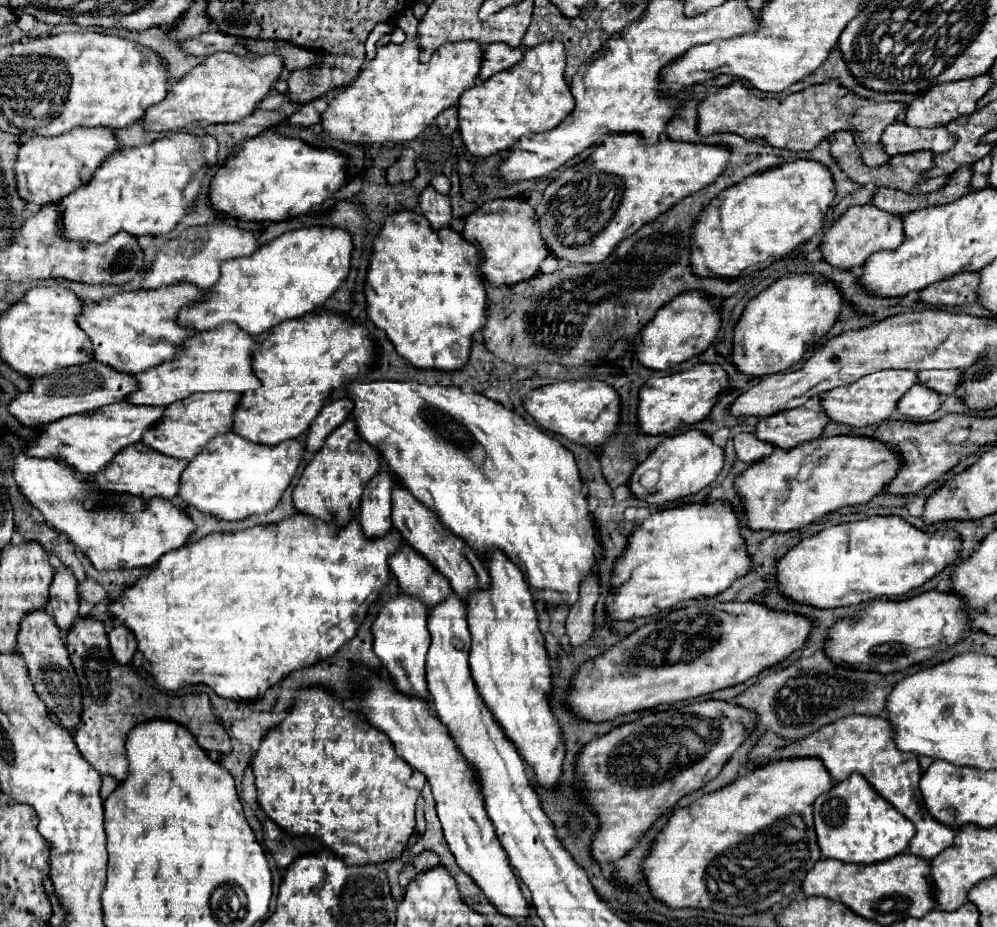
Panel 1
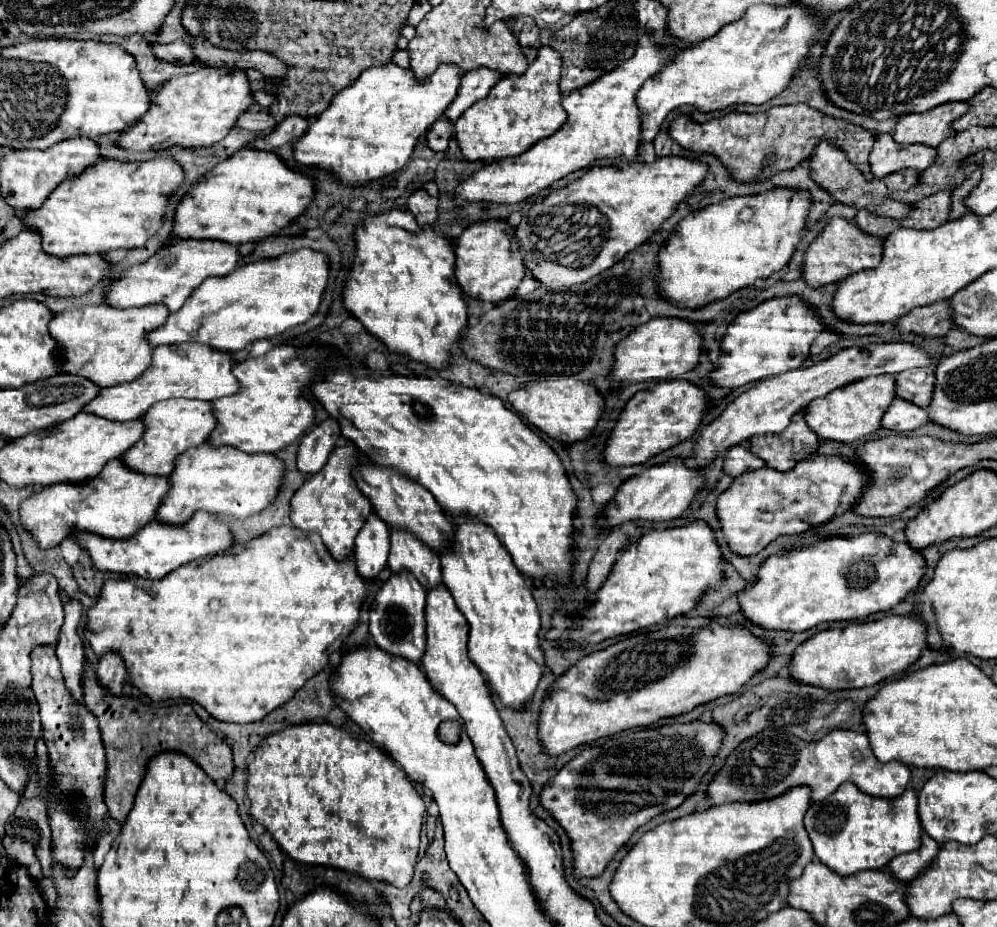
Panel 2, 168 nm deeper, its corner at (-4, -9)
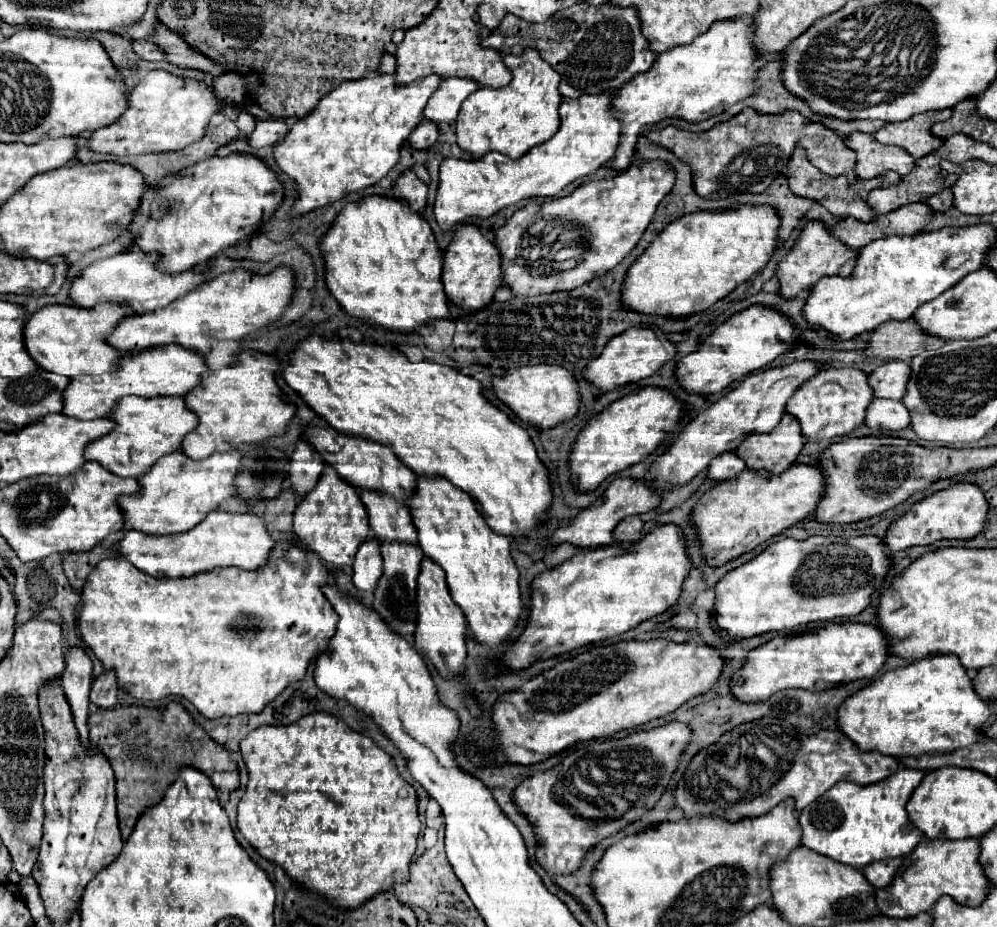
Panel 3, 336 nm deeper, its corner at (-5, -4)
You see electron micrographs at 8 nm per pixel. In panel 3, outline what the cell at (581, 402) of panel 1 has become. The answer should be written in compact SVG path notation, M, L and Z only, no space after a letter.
M535 365L535 367L521 367L521 369L511 369L501 377L493 379L495 395L513 409L513 413L525 421L531 423L539 429L551 429L563 421L571 421L581 405L581 395L579 395L579 385L575 377L567 371L561 369L559 365Z

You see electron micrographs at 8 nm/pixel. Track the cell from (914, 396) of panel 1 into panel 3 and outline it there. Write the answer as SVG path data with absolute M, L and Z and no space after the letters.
M873 399L873 405L869 405L865 423L871 429L899 431L911 425L911 411L901 401Z

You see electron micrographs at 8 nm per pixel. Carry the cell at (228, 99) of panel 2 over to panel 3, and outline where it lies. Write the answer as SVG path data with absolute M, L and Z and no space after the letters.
M155 69L149 71L129 93L129 109L113 125L93 131L89 147L97 153L111 153L119 157L185 149L187 145L203 139L211 117L221 113L225 105L227 101L217 97L213 91L211 75L205 75L205 79L185 79L169 71Z

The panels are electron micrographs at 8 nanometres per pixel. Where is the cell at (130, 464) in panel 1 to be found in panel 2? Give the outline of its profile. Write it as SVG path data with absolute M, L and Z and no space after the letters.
M114 458L96 478L88 482L48 486L34 492L20 504L20 526L32 534L40 550L60 546L62 540L74 536L76 532L92 532L114 540L130 538L142 526L154 520L154 512L168 490L170 484L166 476L146 476L132 472L118 458Z

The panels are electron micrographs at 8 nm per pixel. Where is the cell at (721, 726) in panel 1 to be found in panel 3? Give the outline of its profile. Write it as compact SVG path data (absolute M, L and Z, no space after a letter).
M671 721L651 731L631 733L623 739L583 743L575 751L571 751L559 765L527 777L515 789L513 799L519 811L523 811L525 817L529 817L529 821L535 827L539 839L539 851L537 851L539 865L551 875L577 873L583 857L591 847L619 833L621 829L635 823L635 819L639 819L641 815L645 815L655 807L655 803L663 797L665 789L669 787L669 779L673 779L683 759L685 747L691 743L691 739L693 739L693 731L685 723Z

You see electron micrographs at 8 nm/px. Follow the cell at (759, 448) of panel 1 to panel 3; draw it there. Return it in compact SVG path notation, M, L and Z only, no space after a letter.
M735 451L723 453L719 457L715 457L707 469L709 477L715 481L725 481L725 479L733 479L737 477L741 471L745 471L745 461L741 461L741 457L737 457Z

